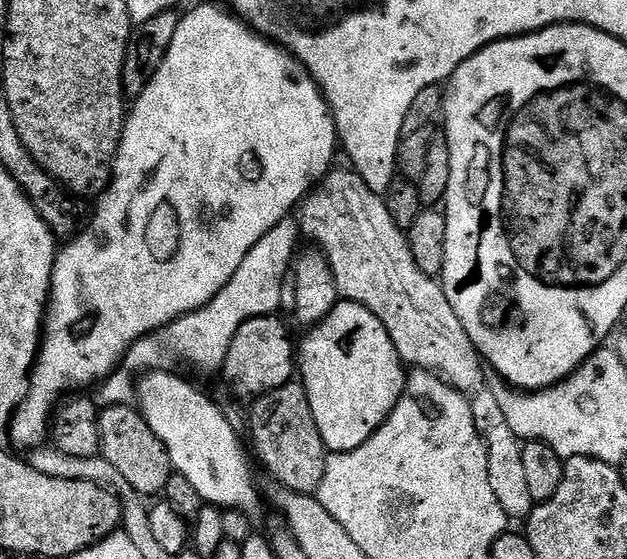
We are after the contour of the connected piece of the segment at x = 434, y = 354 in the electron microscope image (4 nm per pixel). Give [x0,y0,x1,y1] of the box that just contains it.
[298,169,534,519]

